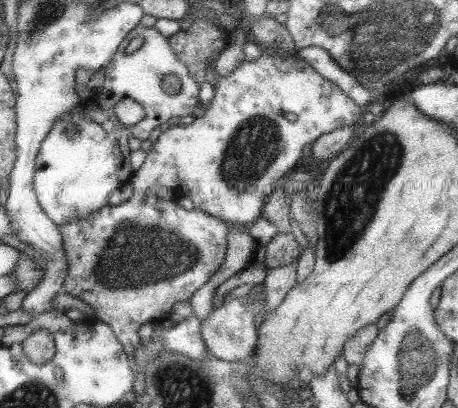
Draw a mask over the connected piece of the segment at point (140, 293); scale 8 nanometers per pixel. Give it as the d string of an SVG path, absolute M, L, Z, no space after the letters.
M133 190L130 198L127 198L126 202L122 204L117 204L117 206L103 206L97 211L85 215L83 219L71 219L63 225L57 225L57 230L61 236L61 248L63 248L63 259L66 263L66 274L65 279L63 279L63 284L60 286L60 292L69 294L73 298L79 299L84 303L87 303L91 309L93 309L93 319L94 321L101 321L106 324L115 335L115 338L121 343L123 350L127 353L127 359L129 359L129 367L133 371L133 376L137 373L137 366L135 366L135 360L133 360L133 351L135 347L139 345L139 337L137 334L137 329L139 325L144 325L151 323L153 327L156 324L162 324L167 320L168 314L171 310L171 306L175 302L187 301L191 294L198 290L198 288L205 284L211 276L220 268L223 263L226 254L226 244L227 244L227 223L215 218L214 216L209 216L206 212L201 212L199 209L185 210L178 206L175 200L162 200L158 197L151 195L147 191Z

